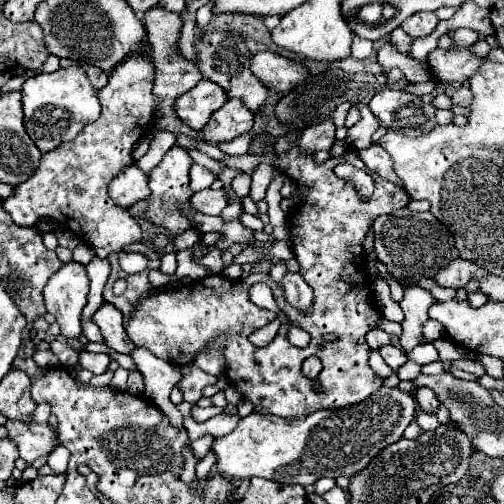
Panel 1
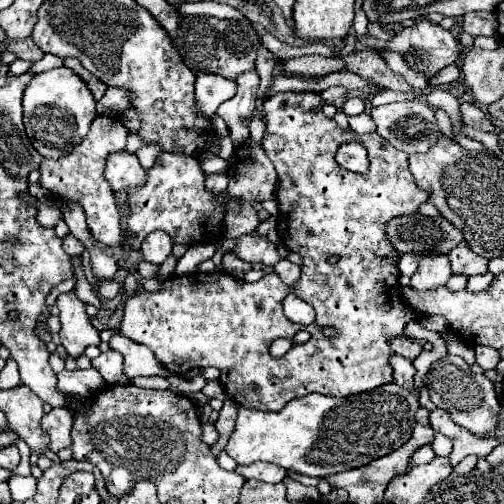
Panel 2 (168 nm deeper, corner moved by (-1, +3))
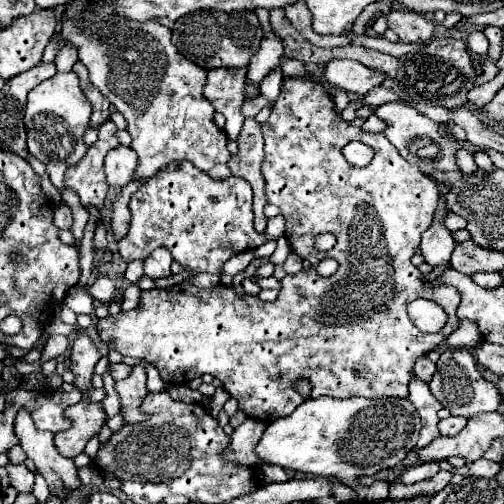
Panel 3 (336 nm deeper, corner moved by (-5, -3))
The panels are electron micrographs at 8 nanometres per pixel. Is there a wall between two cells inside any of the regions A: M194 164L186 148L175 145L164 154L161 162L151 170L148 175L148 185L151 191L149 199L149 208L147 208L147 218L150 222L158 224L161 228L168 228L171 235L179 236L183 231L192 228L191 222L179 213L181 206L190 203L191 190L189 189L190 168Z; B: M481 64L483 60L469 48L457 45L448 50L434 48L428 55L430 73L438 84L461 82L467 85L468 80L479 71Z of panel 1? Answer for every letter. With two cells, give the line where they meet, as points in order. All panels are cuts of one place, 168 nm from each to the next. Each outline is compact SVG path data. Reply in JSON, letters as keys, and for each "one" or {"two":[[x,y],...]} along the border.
{"A":"one","B":"one"}

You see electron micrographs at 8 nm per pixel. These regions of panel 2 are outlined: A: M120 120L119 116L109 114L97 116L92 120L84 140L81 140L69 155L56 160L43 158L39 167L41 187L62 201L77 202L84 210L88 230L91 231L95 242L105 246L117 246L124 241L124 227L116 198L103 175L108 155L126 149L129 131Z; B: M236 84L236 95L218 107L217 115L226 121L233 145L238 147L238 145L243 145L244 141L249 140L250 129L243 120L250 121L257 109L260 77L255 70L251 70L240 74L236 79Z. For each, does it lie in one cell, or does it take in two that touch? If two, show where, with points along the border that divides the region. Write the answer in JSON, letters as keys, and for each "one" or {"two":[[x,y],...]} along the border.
{"A":"one","B":"one"}

